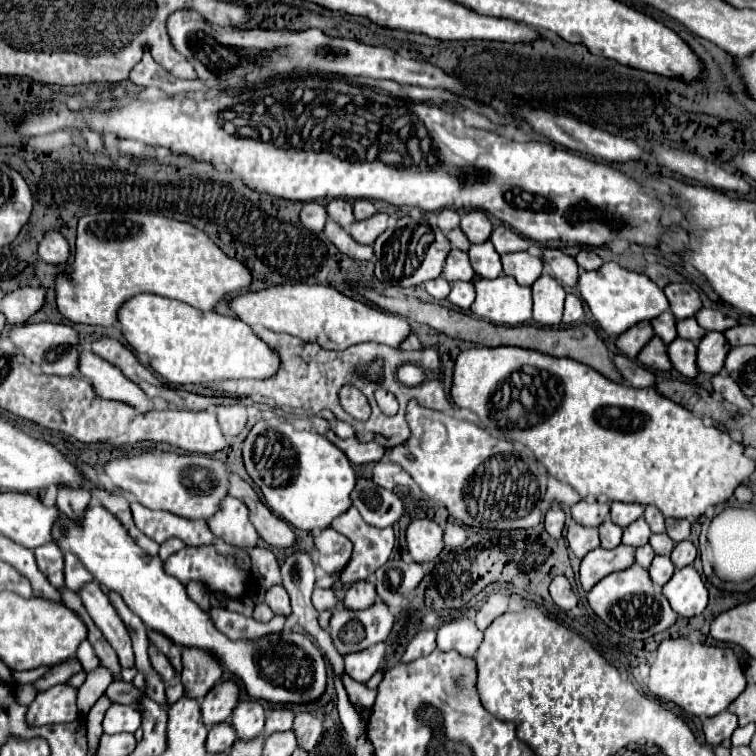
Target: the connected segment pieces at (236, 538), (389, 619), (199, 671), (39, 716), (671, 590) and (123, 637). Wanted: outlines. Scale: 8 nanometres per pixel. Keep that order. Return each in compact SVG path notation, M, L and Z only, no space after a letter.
M227 495L219 503L217 513L207 519L207 525L213 535L217 535L229 545L237 547L257 545L257 531L247 519L247 507L231 495Z
M377 599L371 607L353 611L345 605L335 609L329 621L329 635L341 655L363 651L379 641L387 641L393 631L395 615Z
M181 647L183 655L183 671L181 681L185 685L185 695L203 699L209 689L221 679L223 663L213 657L211 651L201 647Z
M61 683L37 693L35 701L29 705L27 711L29 725L69 723L77 719L79 711L75 699L77 699L77 689L69 683Z
M691 565L675 569L673 577L663 585L663 595L667 597L671 609L681 617L701 615L707 607L707 587Z
M97 581L85 583L79 589L79 597L81 597L87 613L91 615L93 623L101 629L101 633L105 635L105 639L109 641L109 645L117 651L121 667L131 667L133 665L131 637L129 637L129 633L127 633L121 617L113 609L109 597L103 593L101 585L97 585Z

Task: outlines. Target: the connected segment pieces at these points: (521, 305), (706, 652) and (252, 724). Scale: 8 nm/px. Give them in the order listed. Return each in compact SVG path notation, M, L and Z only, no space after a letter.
M513 277L475 279L475 301L471 311L497 325L521 325L531 319L531 289L521 287Z
M685 637L665 639L659 645L657 661L651 665L647 681L647 687L655 697L667 699L697 717L711 717L725 711L745 685L745 671L733 649L691 643Z
M255 699L239 701L237 709L233 709L231 725L235 727L239 739L253 739L265 729L265 709Z

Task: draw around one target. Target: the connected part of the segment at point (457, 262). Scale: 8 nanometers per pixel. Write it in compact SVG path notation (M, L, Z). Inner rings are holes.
M451 249L441 275L449 283L455 283L455 281L473 281L475 279L475 271L469 265L467 253L465 251L459 251L459 249Z

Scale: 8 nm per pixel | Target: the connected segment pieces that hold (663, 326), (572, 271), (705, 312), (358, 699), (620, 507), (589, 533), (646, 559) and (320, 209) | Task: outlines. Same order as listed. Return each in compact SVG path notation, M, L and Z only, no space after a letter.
M669 311L661 313L659 317L655 317L655 319L651 321L651 325L653 325L655 335L659 335L659 337L665 341L665 345L669 345L669 343L677 337L677 331L675 331L675 317L673 317Z
M543 249L543 261L549 263L551 273L555 279L559 279L565 287L575 287L577 285L577 277L579 277L579 267L575 263L573 257L565 255L559 249Z
M705 307L697 311L695 319L697 319L697 323L699 323L705 331L725 331L725 329L729 329L729 327L737 325L737 321L735 321L735 319L731 319L731 317L723 315L721 311L705 309Z
M343 673L343 685L349 693L349 699L351 703L359 709L359 707L371 707L375 697L377 697L377 690L367 689L365 685L359 685L357 681L353 681L347 673Z
M611 503L609 519L625 529L627 525L631 525L635 519L639 519L643 515L643 509L645 507L637 505L637 503Z
M571 521L567 527L567 543L571 551L579 559L583 559L591 549L599 547L599 533L595 527L581 527L575 521Z
M643 545L643 547L639 547L639 549L635 551L635 561L637 561L643 569L647 569L647 567L651 565L653 557L655 557L655 553L653 553L653 547L651 547L651 545Z
M309 201L303 205L301 209L301 223L311 229L311 231L323 231L325 227L325 221L327 221L327 211L321 203L317 201Z

